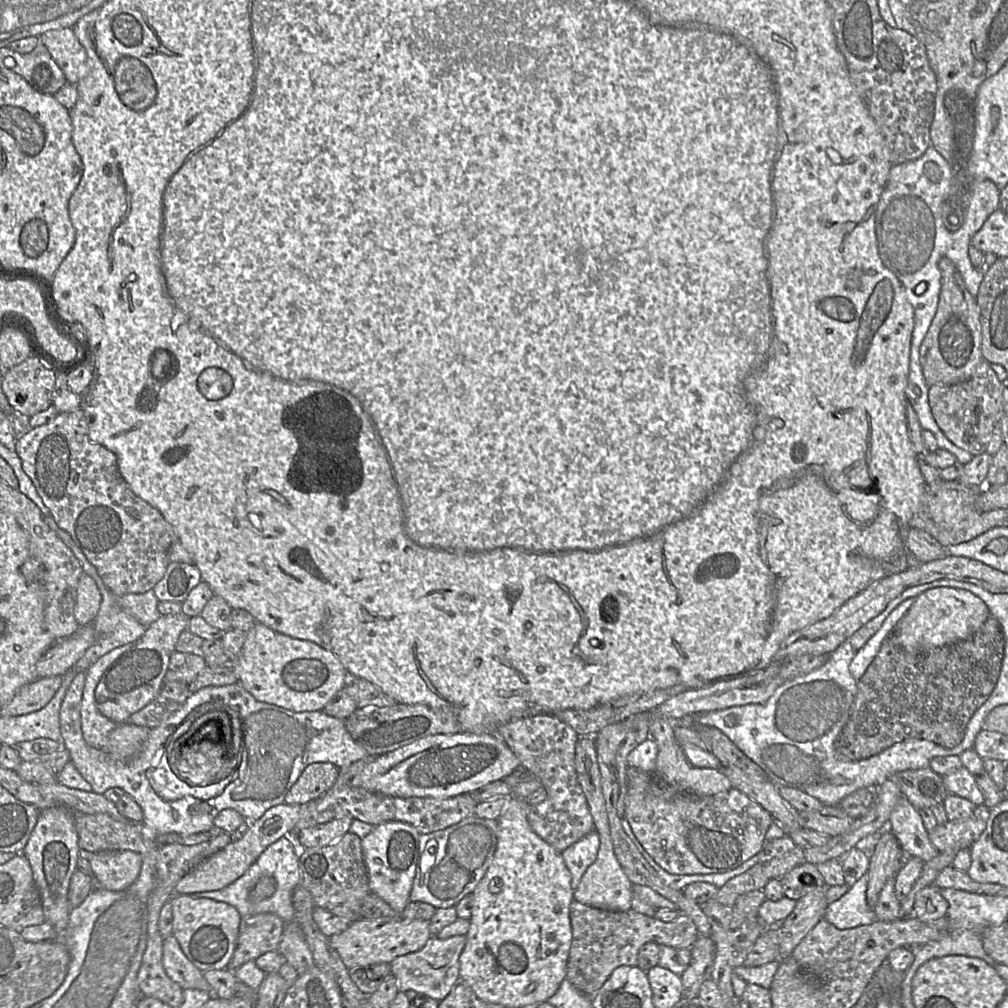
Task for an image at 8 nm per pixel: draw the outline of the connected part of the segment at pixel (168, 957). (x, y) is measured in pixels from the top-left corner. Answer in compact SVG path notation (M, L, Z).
M173 935L163 938L162 963L166 974L184 989L203 990L213 995L210 984L200 971L184 954Z

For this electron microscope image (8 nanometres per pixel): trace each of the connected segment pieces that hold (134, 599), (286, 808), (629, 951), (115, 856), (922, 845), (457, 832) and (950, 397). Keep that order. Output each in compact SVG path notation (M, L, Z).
M152 589L141 594L127 594L118 600L122 610L146 628L161 617L157 609L158 603L159 600Z
M283 803L268 809L259 819L250 822L243 837L203 860L183 876L176 885L176 893L188 895L196 892L219 890L236 881L245 874L269 845L282 836L293 833L296 823L302 817L302 806Z
M573 900L569 908L572 941L568 967L577 969L583 979L583 993L593 996L619 966L637 966L638 953L647 942L671 946L676 949L691 948L699 936L692 919L684 913L671 922L655 916L649 917L634 910L610 911L585 905Z
M131 850L102 851L89 859L96 884L110 891L122 891L137 879L142 865L140 853Z
M906 797L897 803L890 816L890 830L897 838L906 857L918 857L924 862L939 853L929 840L920 811Z
M470 815L443 830L420 834L419 859L410 901L449 908L471 894L489 868L497 846L497 819Z
M986 360L980 361L971 377L964 382L930 386L928 401L932 415L944 435L973 456L986 452L994 426L1005 415L1002 382Z

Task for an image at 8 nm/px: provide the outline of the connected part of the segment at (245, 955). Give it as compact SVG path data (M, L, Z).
M260 913L242 918L234 954L227 969L235 971L244 963L276 951L286 923L276 914Z

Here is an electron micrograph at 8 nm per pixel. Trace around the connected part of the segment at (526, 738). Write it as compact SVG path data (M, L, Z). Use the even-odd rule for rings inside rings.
M537 713L513 719L495 729L518 758L521 767L538 778L546 789L544 801L529 806L527 820L532 830L559 853L594 831L594 823L575 770L575 745L579 735L552 713Z

